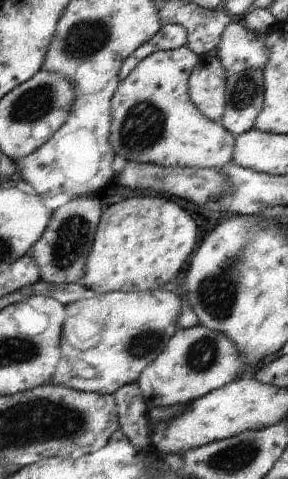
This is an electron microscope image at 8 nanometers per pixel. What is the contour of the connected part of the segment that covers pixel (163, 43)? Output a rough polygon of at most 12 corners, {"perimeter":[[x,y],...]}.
{"perimeter":[[177,24],[162,26],[146,44],[122,63],[124,80],[142,60],[156,51],[186,45],[187,32]]}

